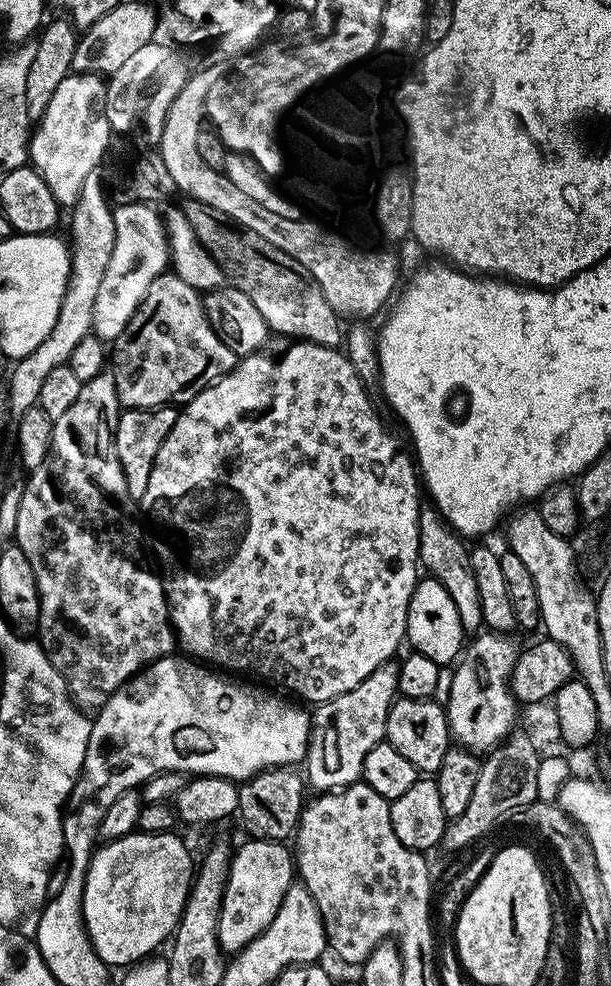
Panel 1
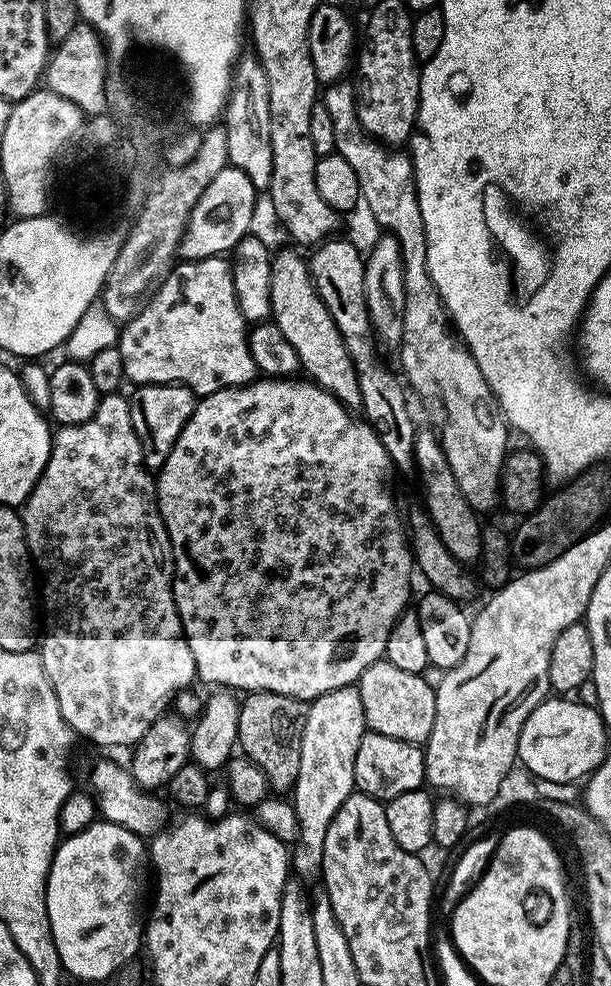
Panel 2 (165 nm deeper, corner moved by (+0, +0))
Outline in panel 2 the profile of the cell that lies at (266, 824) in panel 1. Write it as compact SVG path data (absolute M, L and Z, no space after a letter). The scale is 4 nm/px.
M250 692L239 703L239 751L265 775L273 793L291 793L296 786L298 766L302 766L302 734L306 730L308 704L293 696L273 692Z

